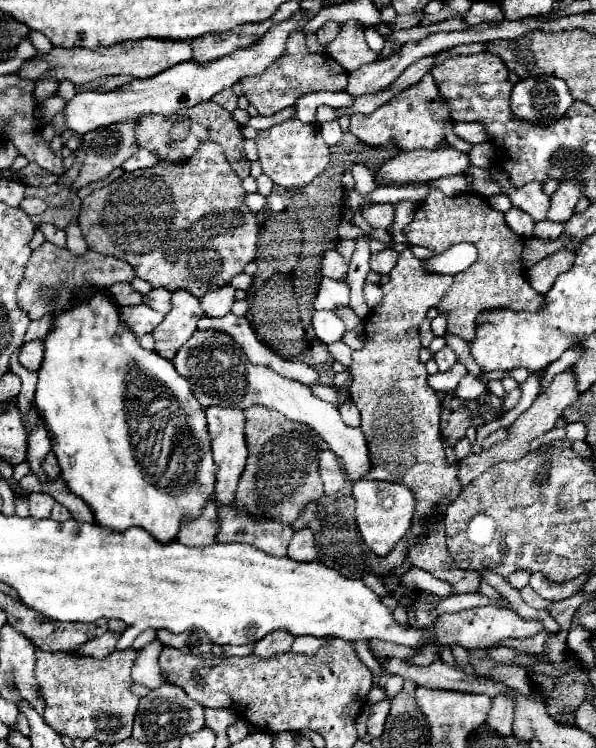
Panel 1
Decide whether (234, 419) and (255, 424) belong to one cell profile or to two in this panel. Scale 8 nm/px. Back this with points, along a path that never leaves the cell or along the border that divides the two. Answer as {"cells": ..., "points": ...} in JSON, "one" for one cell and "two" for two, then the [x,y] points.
{"cells":"two","points":[[235,500],[238,481],[240,480],[242,473],[244,472],[247,463],[247,458],[249,455],[245,436],[246,416],[244,415],[244,410]]}

